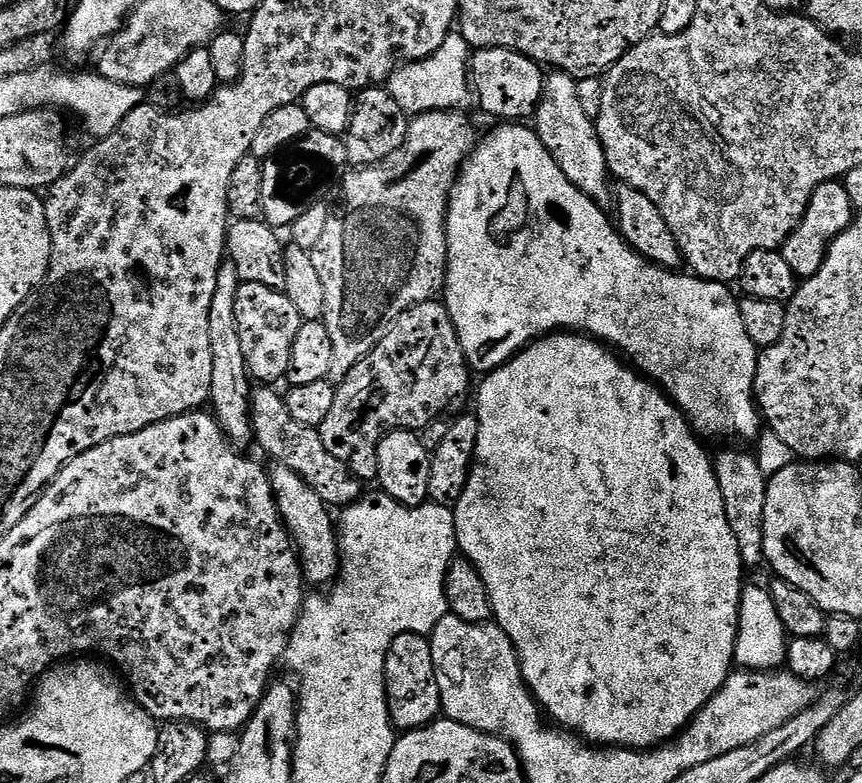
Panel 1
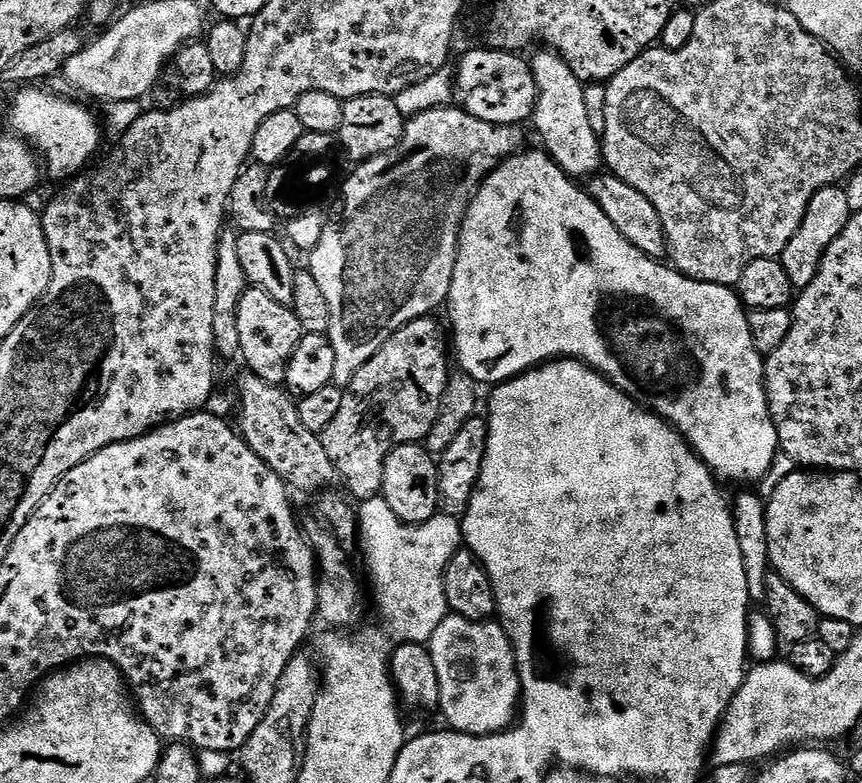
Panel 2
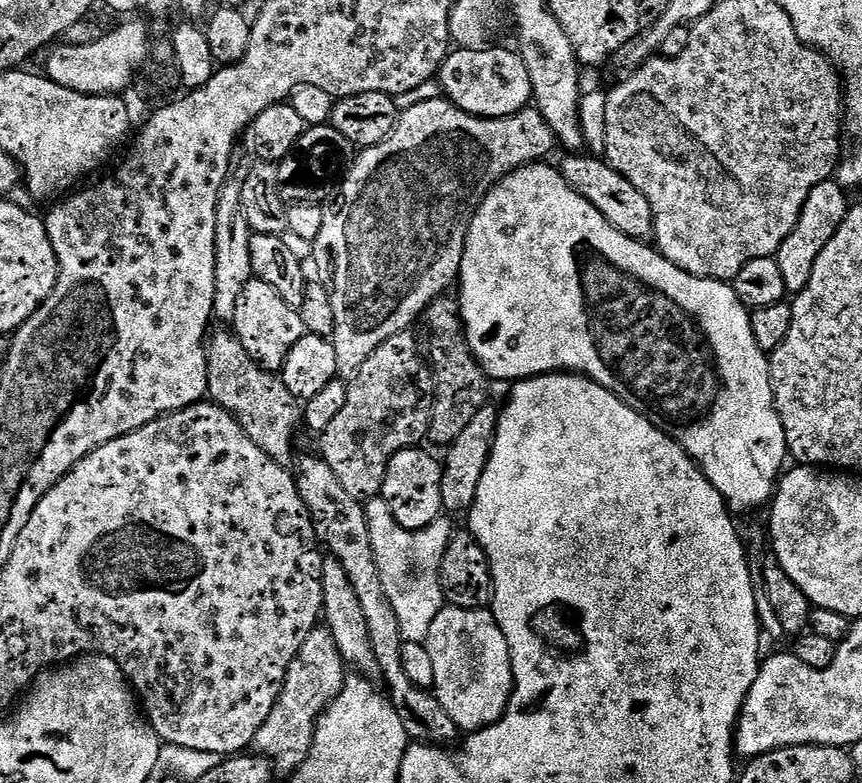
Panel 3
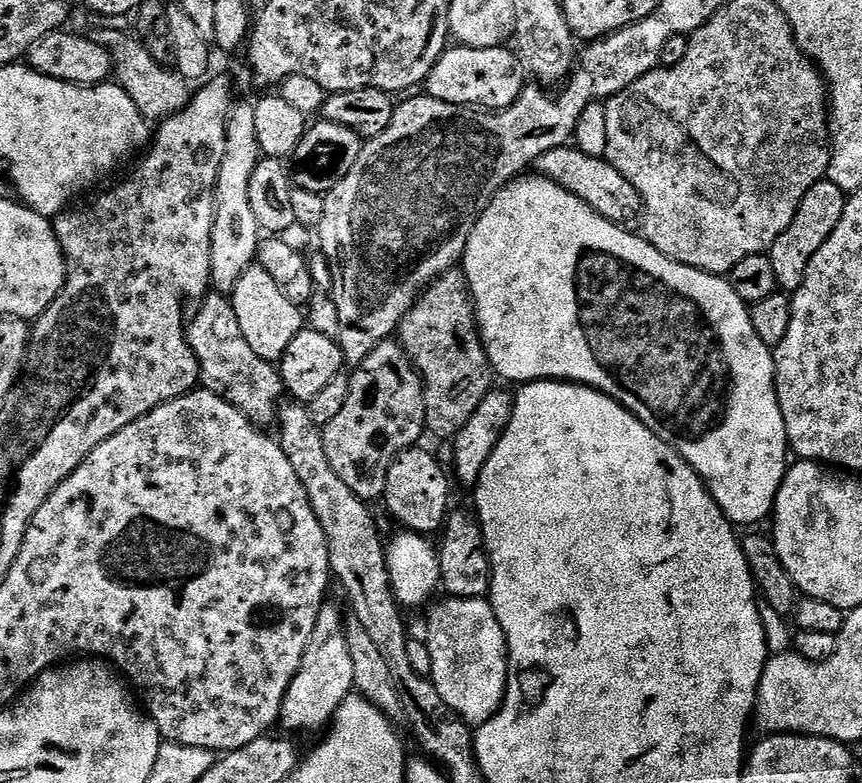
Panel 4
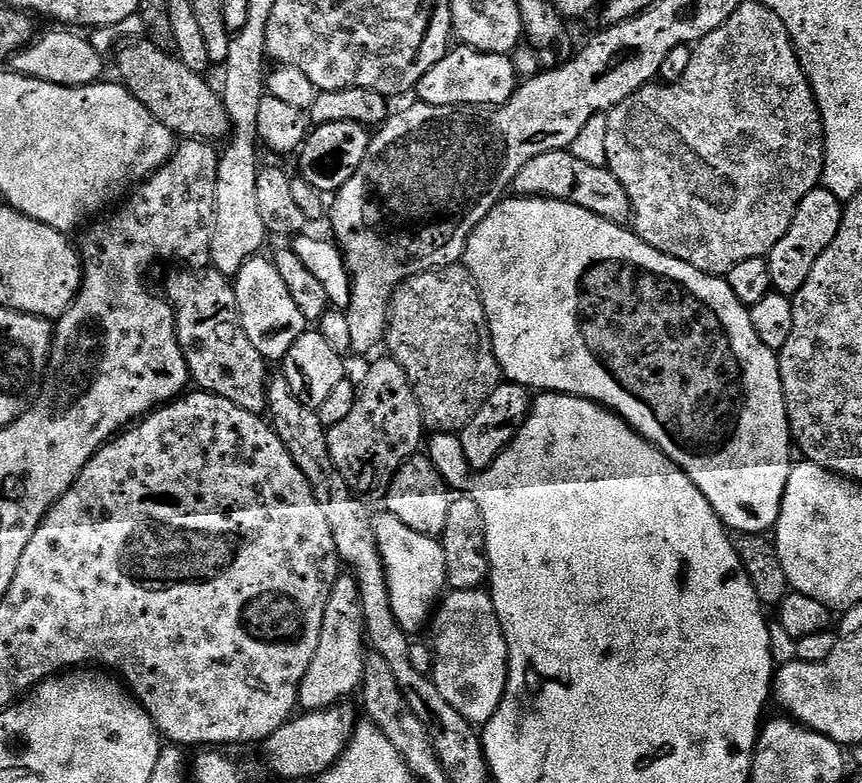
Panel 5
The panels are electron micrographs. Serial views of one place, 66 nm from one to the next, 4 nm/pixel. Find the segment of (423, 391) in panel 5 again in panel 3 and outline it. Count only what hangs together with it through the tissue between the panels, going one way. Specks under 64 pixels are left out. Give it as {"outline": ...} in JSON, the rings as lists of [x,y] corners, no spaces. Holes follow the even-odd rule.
{"outline":[[[445,294],[435,300],[428,308],[428,344],[426,340],[426,356],[437,383],[436,395],[432,401],[432,417],[428,423],[429,441],[447,446],[466,430],[474,414],[482,410],[488,403],[488,384],[490,377],[476,356],[470,350],[467,334],[464,332],[464,319],[460,316],[460,301]]]}

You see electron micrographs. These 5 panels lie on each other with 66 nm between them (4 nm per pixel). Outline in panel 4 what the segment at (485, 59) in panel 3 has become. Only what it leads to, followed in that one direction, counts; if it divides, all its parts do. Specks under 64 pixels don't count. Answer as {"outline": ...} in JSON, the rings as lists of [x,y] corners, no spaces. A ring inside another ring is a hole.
{"outline":[[[452,46],[438,58],[434,70],[430,70],[426,92],[442,102],[475,106],[480,110],[499,110],[510,107],[524,91],[524,76],[526,72],[520,57],[511,47],[472,49]]]}

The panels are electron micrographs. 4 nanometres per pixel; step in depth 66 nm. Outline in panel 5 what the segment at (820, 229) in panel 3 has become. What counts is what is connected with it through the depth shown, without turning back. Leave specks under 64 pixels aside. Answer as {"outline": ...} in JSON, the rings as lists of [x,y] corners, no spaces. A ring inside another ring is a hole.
{"outline":[[[818,186],[802,198],[798,210],[794,214],[794,222],[790,230],[779,242],[772,247],[766,259],[770,266],[770,278],[772,287],[783,296],[793,297],[802,286],[806,286],[806,278],[810,278],[810,270],[814,270],[814,262],[822,258],[826,246],[834,242],[838,230],[842,226],[845,205],[830,190],[823,186]]]}

